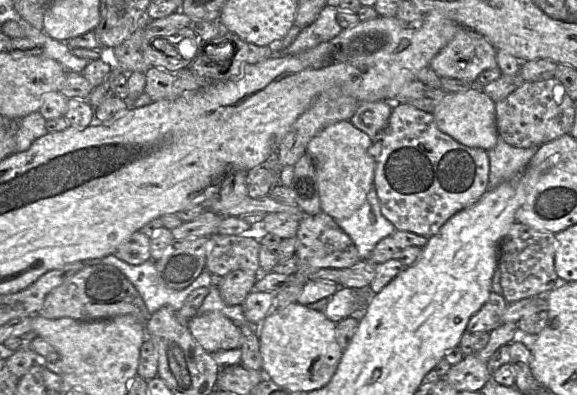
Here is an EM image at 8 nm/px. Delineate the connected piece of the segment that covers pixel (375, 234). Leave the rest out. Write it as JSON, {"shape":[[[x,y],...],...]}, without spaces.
{"shape":[[[374,187],[367,194],[363,205],[351,217],[335,221],[351,238],[361,260],[370,258],[377,243],[383,238],[392,237],[397,231],[382,215]]]}

